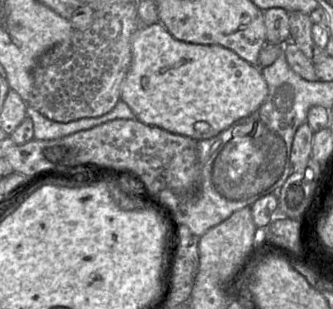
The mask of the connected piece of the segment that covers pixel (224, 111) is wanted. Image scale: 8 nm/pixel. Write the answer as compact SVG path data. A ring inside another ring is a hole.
M156 22L150 26L141 26L131 39L132 61L130 68L122 81L120 88L120 99L124 101L140 122L157 126L174 134L190 137L195 140L204 140L217 136L238 120L245 118L256 112L265 101L268 95L268 86L263 78L258 66L249 64L240 58L235 52L219 45L203 45L184 42L173 37L167 29L160 23Z

